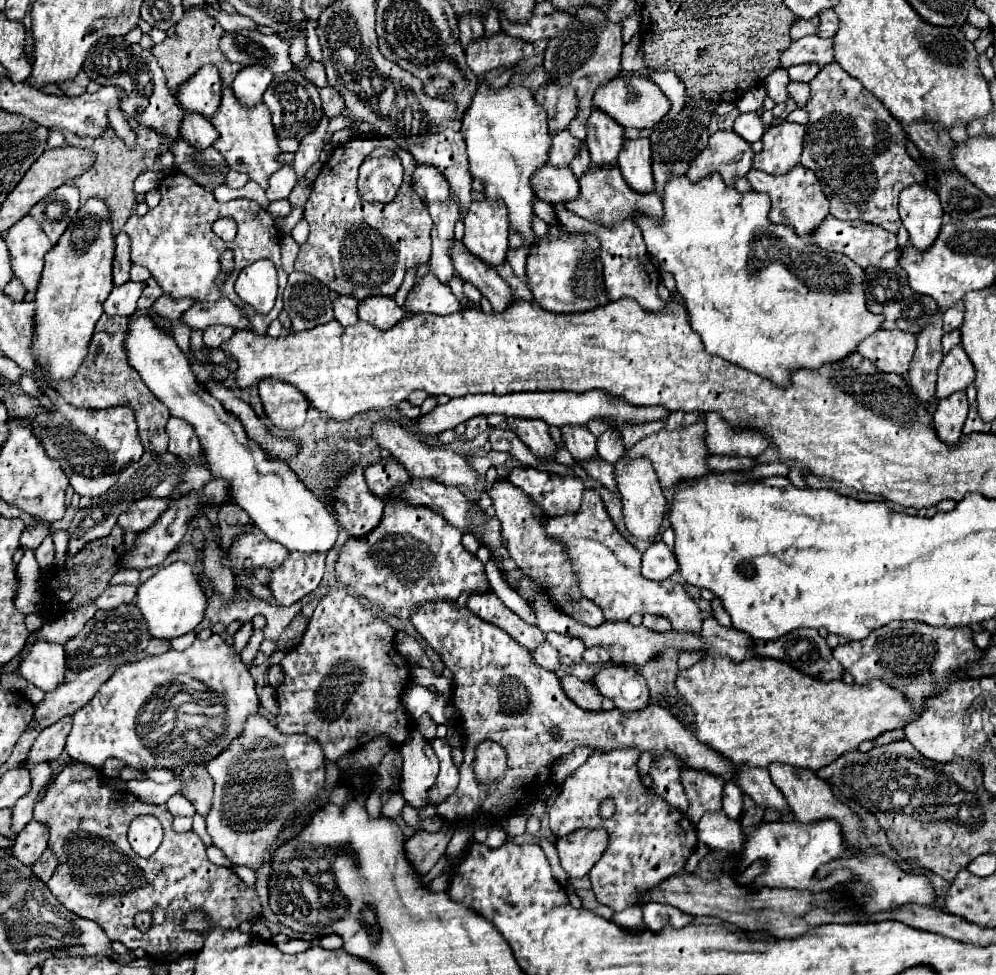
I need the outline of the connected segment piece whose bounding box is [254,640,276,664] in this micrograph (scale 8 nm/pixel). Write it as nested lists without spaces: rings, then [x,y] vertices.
[[[264,640],[264,642],[260,644],[260,652],[258,652],[258,656],[254,658],[254,664],[262,664],[264,660],[268,660],[270,654],[274,652],[274,648],[276,648],[276,644],[274,644],[272,640]]]

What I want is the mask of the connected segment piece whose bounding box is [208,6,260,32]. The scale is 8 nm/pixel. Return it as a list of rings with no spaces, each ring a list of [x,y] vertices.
[[[208,6],[208,12],[214,14],[214,18],[220,22],[220,26],[226,32],[242,32],[242,30],[260,30],[260,26],[256,22],[252,22],[250,18],[242,16],[242,14],[226,14],[222,10],[214,10]]]

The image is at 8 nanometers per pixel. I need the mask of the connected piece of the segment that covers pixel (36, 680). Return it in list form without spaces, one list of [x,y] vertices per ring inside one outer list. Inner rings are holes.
[[[44,640],[36,642],[34,648],[22,658],[20,674],[38,686],[42,692],[52,692],[66,682],[66,650],[58,644]]]

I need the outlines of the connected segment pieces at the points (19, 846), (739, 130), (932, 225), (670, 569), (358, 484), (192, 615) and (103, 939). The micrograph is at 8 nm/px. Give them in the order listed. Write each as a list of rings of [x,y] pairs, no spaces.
[[[30,820],[26,828],[16,836],[12,856],[24,862],[26,866],[32,866],[42,856],[46,846],[48,846],[48,832],[44,824],[36,824],[34,820]]]
[[[740,114],[736,118],[732,130],[736,134],[740,134],[740,138],[744,138],[750,144],[760,140],[760,136],[764,134],[764,126],[762,126],[762,120],[758,114]]]
[[[910,186],[900,194],[900,218],[916,250],[928,250],[942,226],[942,206],[938,194],[928,186]]]
[[[658,540],[642,554],[642,576],[648,580],[666,580],[678,570],[676,556]]]
[[[354,466],[354,470],[340,480],[336,492],[332,494],[336,500],[334,508],[338,522],[348,530],[350,536],[356,538],[376,528],[384,510],[384,502],[374,498],[374,494],[368,490],[362,472],[362,466]]]
[[[174,562],[174,564],[164,566],[150,580],[140,584],[136,598],[134,598],[134,606],[142,612],[148,624],[148,630],[154,638],[170,640],[186,632],[192,632],[200,624],[200,620],[204,618],[204,610],[206,610],[206,594],[192,566],[186,562]]]
[[[80,918],[80,942],[74,942],[72,948],[64,948],[64,956],[108,956],[112,958],[112,942],[92,920]]]

